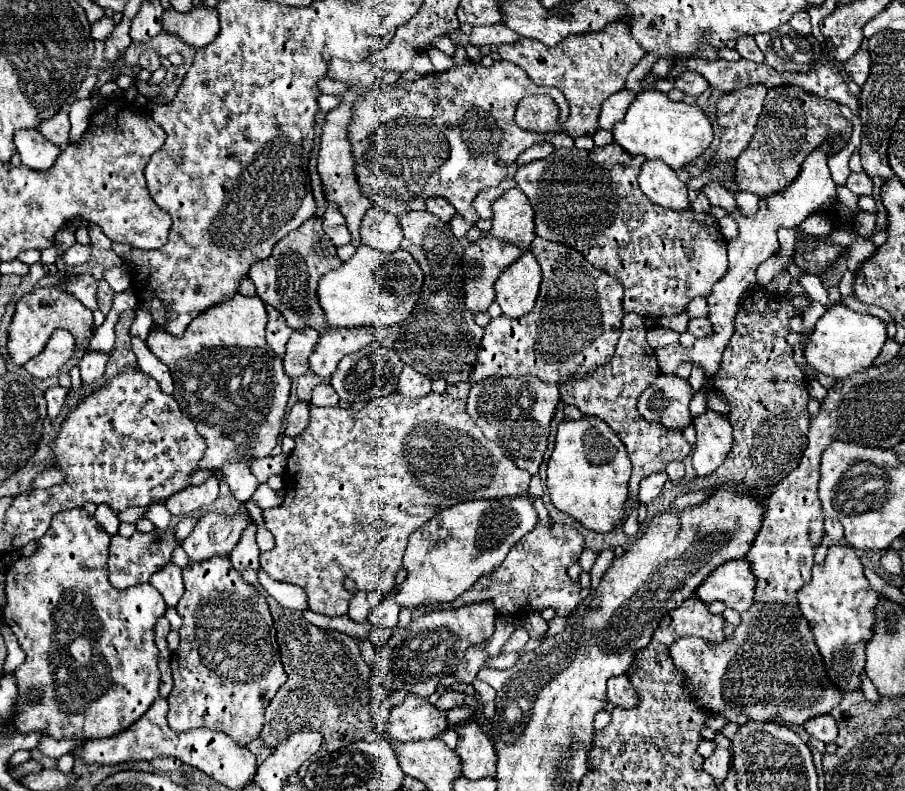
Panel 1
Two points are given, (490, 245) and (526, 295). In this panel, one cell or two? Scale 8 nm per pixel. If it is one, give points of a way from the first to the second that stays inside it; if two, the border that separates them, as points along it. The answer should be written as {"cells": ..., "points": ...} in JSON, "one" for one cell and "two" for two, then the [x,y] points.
{"cells":"two","points":[[495,301],[494,286],[496,280],[523,253]]}

